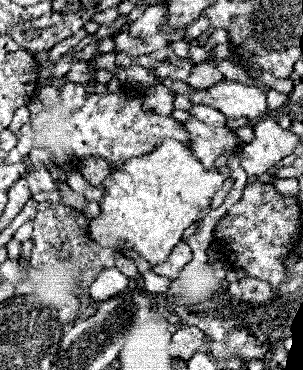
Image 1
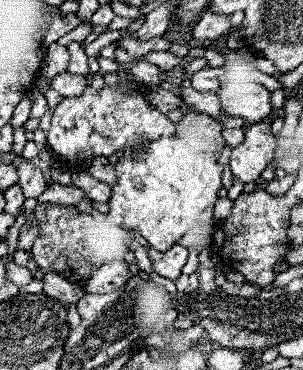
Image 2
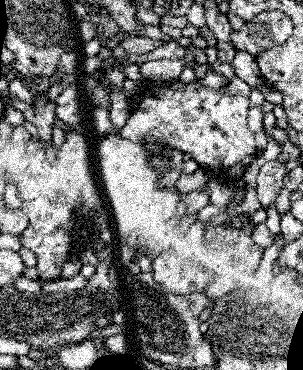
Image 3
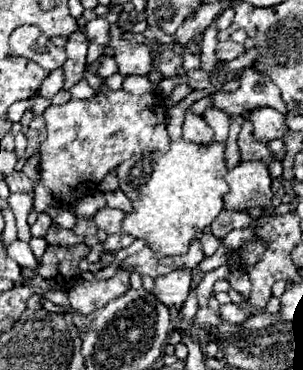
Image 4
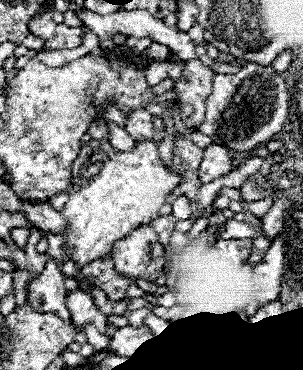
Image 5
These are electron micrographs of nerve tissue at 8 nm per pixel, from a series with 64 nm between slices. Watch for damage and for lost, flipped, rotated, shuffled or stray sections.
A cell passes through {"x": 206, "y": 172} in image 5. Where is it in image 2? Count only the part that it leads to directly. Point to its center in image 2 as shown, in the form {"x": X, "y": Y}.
{"x": 169, "y": 266}

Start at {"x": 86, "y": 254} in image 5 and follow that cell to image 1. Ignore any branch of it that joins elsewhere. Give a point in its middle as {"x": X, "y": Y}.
{"x": 150, "y": 201}

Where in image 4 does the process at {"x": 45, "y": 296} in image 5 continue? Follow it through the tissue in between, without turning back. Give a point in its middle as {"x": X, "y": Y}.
{"x": 256, "y": 90}

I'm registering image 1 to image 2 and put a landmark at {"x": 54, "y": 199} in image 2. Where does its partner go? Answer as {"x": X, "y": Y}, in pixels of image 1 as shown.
{"x": 55, "y": 199}

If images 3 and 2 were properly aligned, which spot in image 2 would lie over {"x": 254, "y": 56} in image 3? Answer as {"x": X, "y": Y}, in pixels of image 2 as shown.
{"x": 44, "y": 45}

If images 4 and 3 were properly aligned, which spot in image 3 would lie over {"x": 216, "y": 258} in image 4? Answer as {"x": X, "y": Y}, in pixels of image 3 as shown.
{"x": 99, "y": 228}

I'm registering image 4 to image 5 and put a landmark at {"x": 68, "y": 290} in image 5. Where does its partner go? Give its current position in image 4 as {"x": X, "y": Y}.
{"x": 259, "y": 113}

